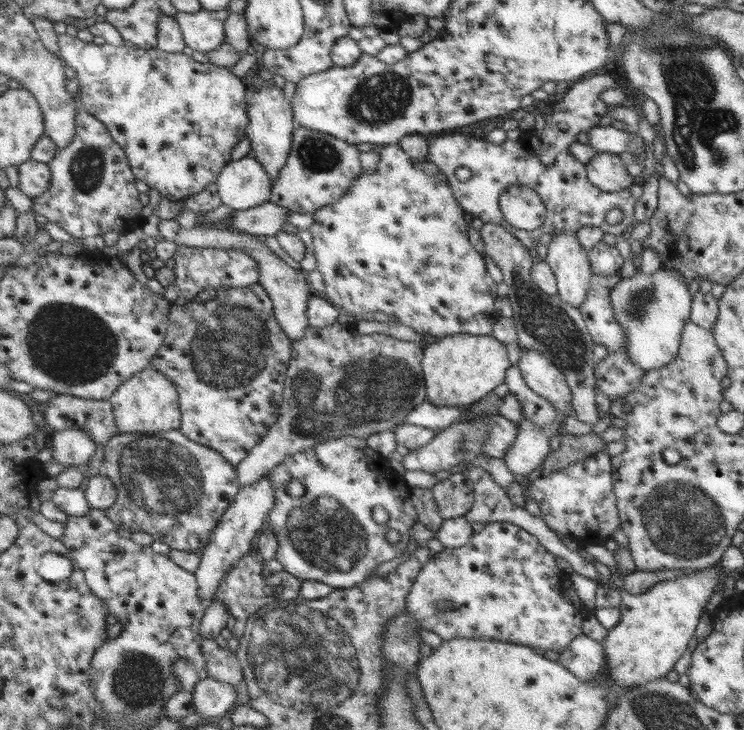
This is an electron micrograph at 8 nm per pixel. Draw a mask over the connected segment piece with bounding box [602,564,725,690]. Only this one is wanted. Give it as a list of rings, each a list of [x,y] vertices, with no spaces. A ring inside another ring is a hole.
[[[716,564],[691,575],[656,582],[641,594],[621,591],[619,609],[622,615],[619,624],[607,632],[602,642],[606,647],[606,671],[614,688],[626,690],[636,684],[664,678],[672,670],[673,664],[683,654],[687,642],[694,634],[701,609],[715,593],[717,582],[724,572]]]

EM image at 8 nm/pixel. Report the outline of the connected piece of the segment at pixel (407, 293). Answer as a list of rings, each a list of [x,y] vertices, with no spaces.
[[[397,144],[384,145],[379,154],[376,169],[372,173],[361,173],[351,185],[351,188],[337,202],[324,206],[314,212],[315,224],[311,226],[310,232],[313,236],[312,245],[317,257],[318,270],[322,273],[325,288],[323,294],[333,306],[339,306],[355,314],[360,319],[364,314],[375,314],[383,312],[388,316],[390,322],[399,322],[414,328],[419,334],[430,334],[443,338],[449,335],[467,333],[474,335],[491,336],[494,333],[494,326],[500,316],[487,316],[495,314],[495,302],[497,302],[497,282],[489,276],[485,268],[485,260],[481,254],[473,248],[469,242],[468,213],[463,210],[458,198],[454,194],[452,186],[448,183],[446,174],[429,158],[417,162],[412,159]]]

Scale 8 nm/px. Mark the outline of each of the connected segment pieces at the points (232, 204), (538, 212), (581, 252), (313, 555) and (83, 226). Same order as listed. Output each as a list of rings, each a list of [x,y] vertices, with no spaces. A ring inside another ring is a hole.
[[[253,155],[227,163],[216,184],[222,204],[234,210],[261,206],[272,197],[273,180]]]
[[[528,186],[506,188],[500,198],[500,207],[506,221],[521,230],[541,229],[548,215],[538,192]]]
[[[575,232],[554,234],[548,244],[549,263],[558,280],[558,295],[579,308],[590,292],[594,270],[588,251]]]
[[[356,437],[331,438],[302,454],[288,457],[275,467],[268,477],[275,487],[275,506],[267,518],[267,525],[277,535],[280,542],[276,560],[283,566],[284,572],[294,574],[301,580],[324,582],[334,589],[352,589],[362,584],[373,574],[380,564],[401,557],[412,539],[412,528],[419,521],[418,510],[412,499],[412,490],[406,478],[399,478],[395,470],[385,470],[383,458],[372,450],[367,440]],[[291,480],[299,480],[306,493],[299,498],[287,494]],[[373,506],[382,506],[389,514],[389,520],[377,524],[373,520]],[[391,528],[401,536],[395,545],[387,540]]]
[[[86,110],[79,111],[76,116],[76,135],[73,142],[63,150],[59,150],[54,160],[49,164],[52,172],[51,186],[45,194],[32,199],[31,210],[54,222],[75,238],[93,239],[102,236],[105,232],[131,231],[143,224],[143,204],[139,202],[139,190],[135,186],[137,177],[130,165],[126,150],[115,142],[110,130],[95,115]]]

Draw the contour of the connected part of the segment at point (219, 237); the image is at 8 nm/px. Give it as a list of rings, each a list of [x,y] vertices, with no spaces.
[[[159,220],[157,230],[159,230],[160,236],[178,245],[197,248],[224,248],[225,250],[240,248],[243,252],[250,254],[251,258],[254,258],[259,263],[259,284],[263,285],[263,288],[271,295],[270,299],[275,303],[275,314],[279,322],[282,322],[283,330],[286,330],[293,343],[306,335],[310,327],[310,322],[308,321],[308,302],[314,293],[307,280],[306,272],[291,268],[289,264],[286,264],[281,258],[277,257],[271,251],[271,248],[265,244],[263,238],[250,235],[249,233],[219,230],[212,226],[209,228],[201,227],[197,224],[190,230],[187,230],[177,220]]]

